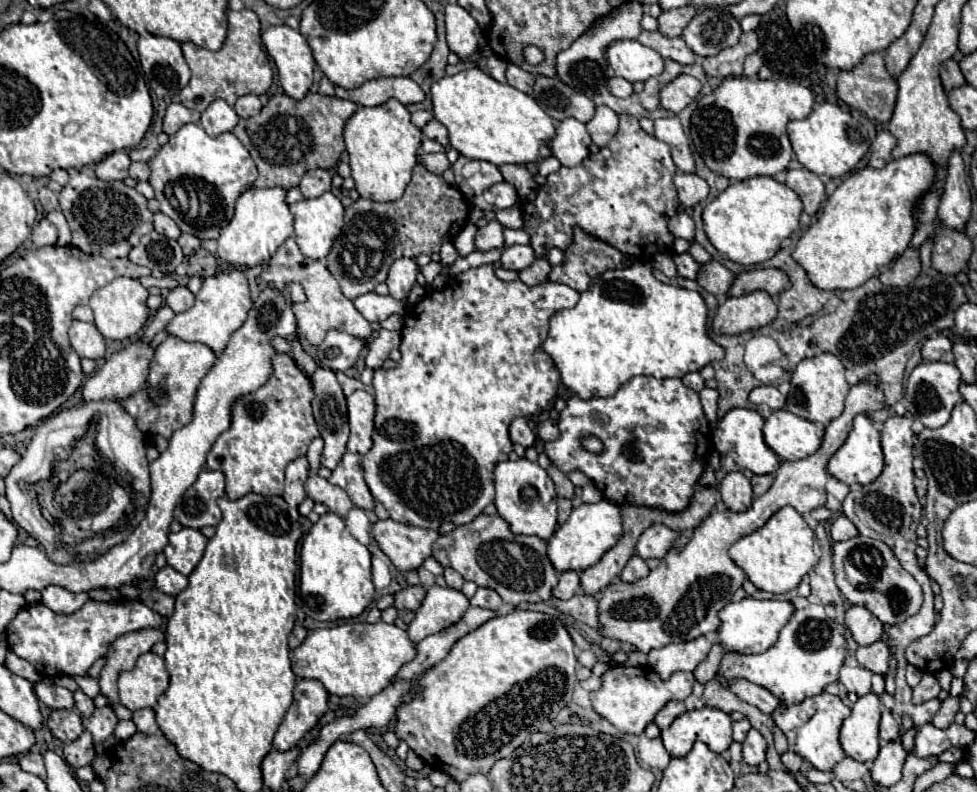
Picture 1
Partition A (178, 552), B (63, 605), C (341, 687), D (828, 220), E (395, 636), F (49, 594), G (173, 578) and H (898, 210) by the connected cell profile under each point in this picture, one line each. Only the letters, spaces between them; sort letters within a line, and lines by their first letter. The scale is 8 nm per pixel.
A
B F
C E
D H
G

